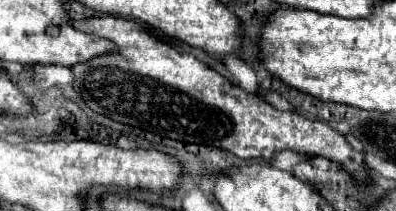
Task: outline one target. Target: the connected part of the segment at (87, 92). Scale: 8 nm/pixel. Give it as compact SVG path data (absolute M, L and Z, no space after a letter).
M97 16L69 22L81 32L111 40L115 46L113 52L71 68L73 88L93 112L173 140L217 146L239 158L269 160L277 150L325 156L343 162L359 184L367 182L363 152L355 150L345 136L335 132L329 124L307 120L297 112L273 108L263 96L237 88L229 78L211 70L195 56L179 52L165 40L159 40L147 26L121 16Z

